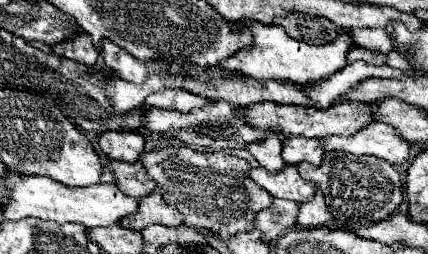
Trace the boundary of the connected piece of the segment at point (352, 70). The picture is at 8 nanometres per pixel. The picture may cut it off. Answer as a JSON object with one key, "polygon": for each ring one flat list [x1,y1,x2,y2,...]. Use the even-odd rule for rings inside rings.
{"polygon":[[354,62,354,64,348,64,344,70,336,72,334,76,330,76,326,80,308,84,304,90,318,104,318,108,328,108,340,96,344,96,348,88,352,88,360,80,366,80,372,76,376,76,376,78,404,78,406,72,394,70,390,66,370,66,364,62]]}

